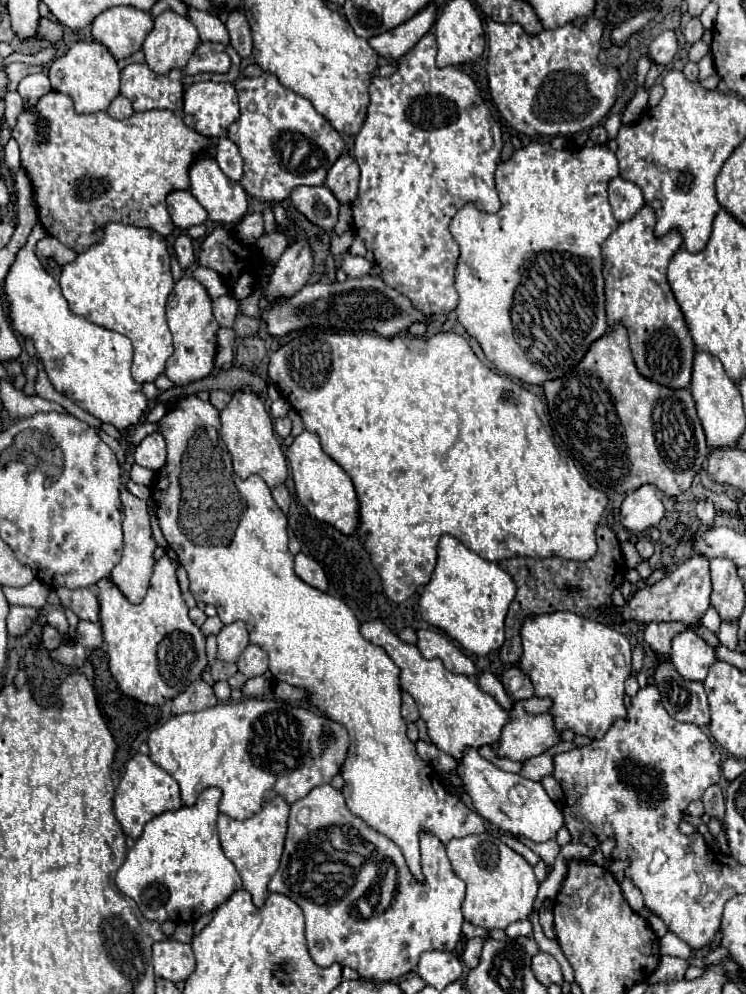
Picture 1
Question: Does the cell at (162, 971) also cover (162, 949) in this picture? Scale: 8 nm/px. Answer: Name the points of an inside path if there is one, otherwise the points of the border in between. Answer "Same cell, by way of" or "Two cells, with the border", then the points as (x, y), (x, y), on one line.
Same cell, by way of (169, 959)

